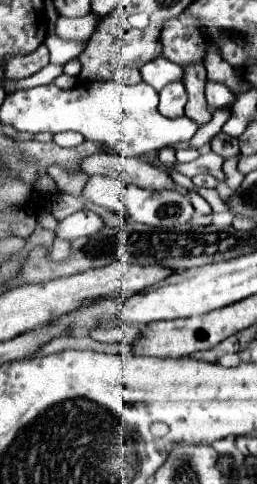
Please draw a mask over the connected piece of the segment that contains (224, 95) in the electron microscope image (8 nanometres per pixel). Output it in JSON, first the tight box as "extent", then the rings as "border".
{"extent":[206,79,234,109],"border":[[[208,79],[206,81],[206,101],[214,109],[230,107],[234,103],[234,95],[232,95],[232,91],[224,83],[218,83],[218,81]]]}

